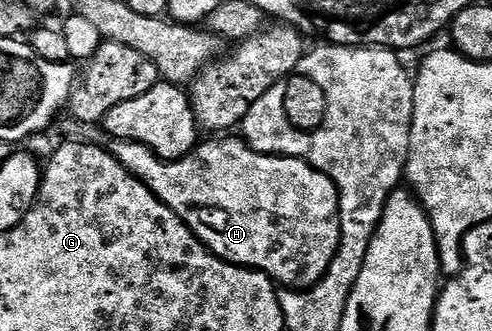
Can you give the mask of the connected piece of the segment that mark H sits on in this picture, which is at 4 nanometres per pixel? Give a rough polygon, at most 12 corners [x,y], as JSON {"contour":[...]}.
{"contour":[[233,135],[107,150],[209,252],[289,291],[341,242],[337,189]]}

